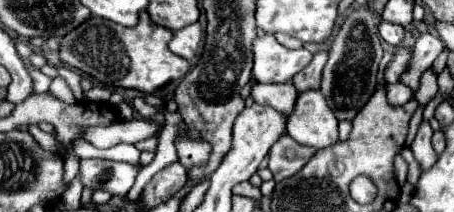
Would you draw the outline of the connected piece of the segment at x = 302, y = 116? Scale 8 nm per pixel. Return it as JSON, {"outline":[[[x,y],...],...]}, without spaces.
{"outline":[[[305,90],[295,102],[287,134],[299,144],[325,148],[337,142],[337,118],[319,90]]]}

